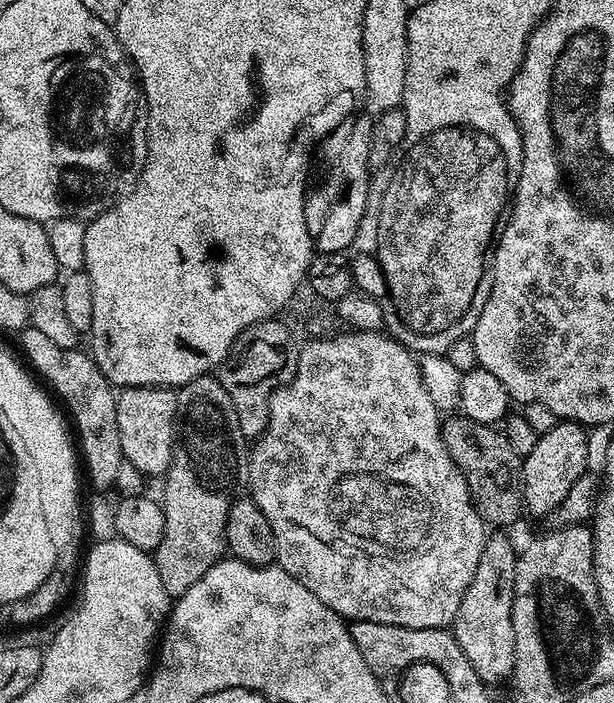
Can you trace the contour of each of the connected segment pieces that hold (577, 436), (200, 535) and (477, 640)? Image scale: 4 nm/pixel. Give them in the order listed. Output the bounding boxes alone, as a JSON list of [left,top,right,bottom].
[[522,422,589,517],[154,375,250,598],[450,534,518,686]]

